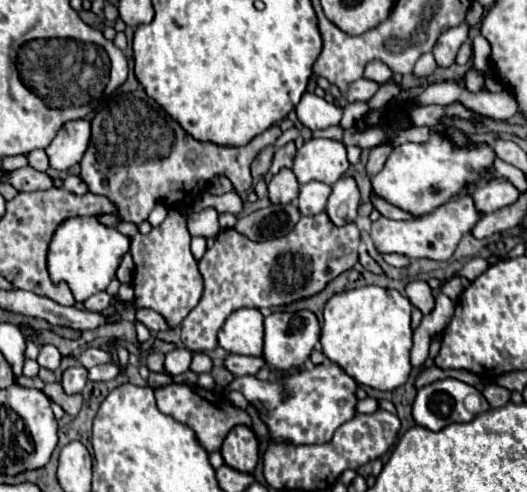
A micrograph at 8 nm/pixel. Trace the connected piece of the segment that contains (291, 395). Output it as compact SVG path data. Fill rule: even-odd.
M331 362L319 364L311 370L303 370L299 374L289 376L289 378L275 376L275 378L271 378L271 382L269 380L257 380L255 376L241 376L241 378L235 378L233 382L229 382L223 390L225 390L225 394L233 392L233 390L241 392L261 412L263 422L267 424L271 436L277 442L295 442L295 444L323 444L323 442L329 442L333 432L343 422L351 420L355 416L357 382L353 378L349 378L337 364L331 364Z

